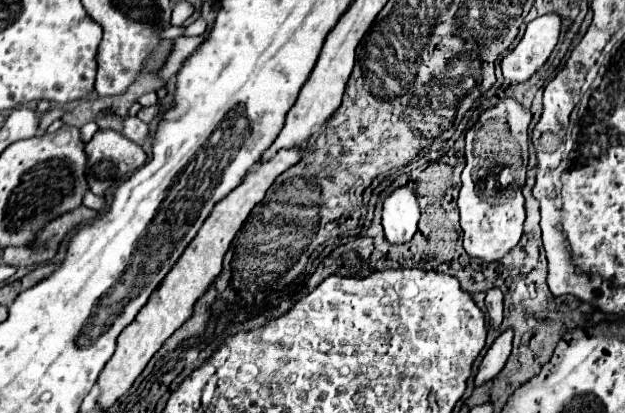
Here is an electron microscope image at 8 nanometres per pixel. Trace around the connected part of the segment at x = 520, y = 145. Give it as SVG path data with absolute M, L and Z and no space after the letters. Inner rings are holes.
M513 97L501 99L495 107L485 109L479 121L465 133L465 169L461 173L461 191L457 207L465 233L465 251L483 261L499 261L521 239L525 221L523 185L527 173L527 129L531 111Z

